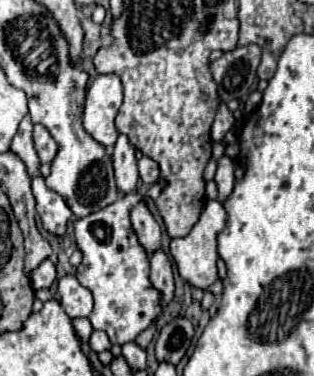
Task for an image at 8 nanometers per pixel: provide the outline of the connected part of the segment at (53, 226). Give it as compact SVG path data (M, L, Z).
M32 177L32 195L36 199L36 211L42 219L44 229L56 235L64 235L66 223L72 217L66 201L56 191L46 187L44 177Z

